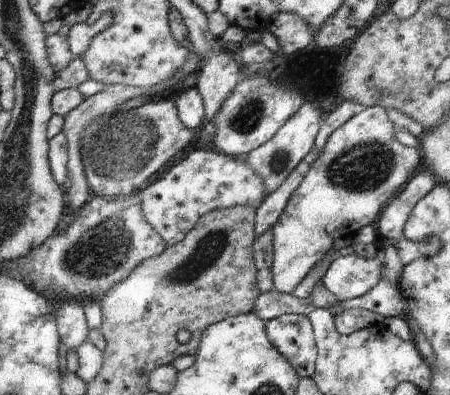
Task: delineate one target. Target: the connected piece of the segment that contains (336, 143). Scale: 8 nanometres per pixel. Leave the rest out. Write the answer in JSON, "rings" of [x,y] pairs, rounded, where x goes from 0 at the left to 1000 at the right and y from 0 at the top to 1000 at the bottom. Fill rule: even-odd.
{"rings":[[[833,266],[809,273],[758,324],[744,329],[727,352],[709,400],[693,415],[664,476],[647,494],[620,557],[604,572],[609,651],[602,684],[609,729],[620,739],[647,744],[696,671],[740,628],[740,613],[749,603],[784,603],[800,577],[829,567],[867,501],[909,461],[936,420],[936,387],[931,390],[922,375],[887,362],[878,349],[876,314],[853,271]]]}

